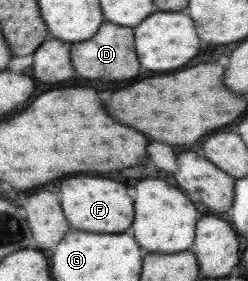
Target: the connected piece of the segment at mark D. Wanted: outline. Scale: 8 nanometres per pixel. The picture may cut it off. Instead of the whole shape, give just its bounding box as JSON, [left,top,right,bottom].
[71,21,139,79]

